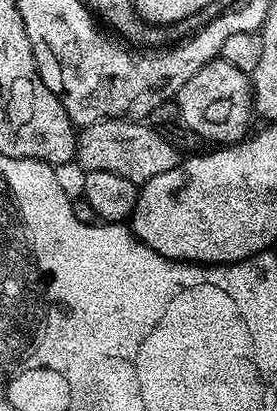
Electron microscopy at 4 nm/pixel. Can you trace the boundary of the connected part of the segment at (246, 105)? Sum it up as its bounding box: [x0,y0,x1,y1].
[175,59,255,146]

